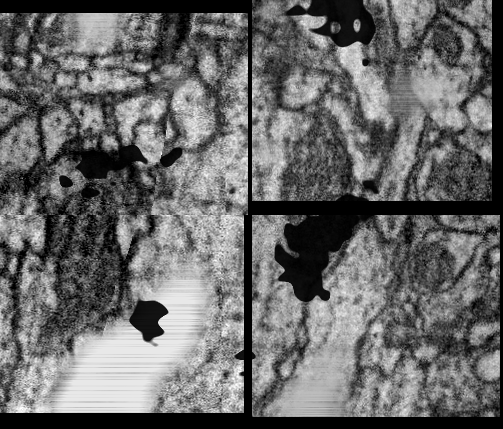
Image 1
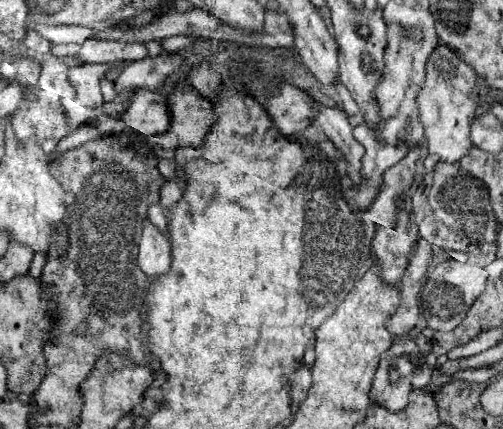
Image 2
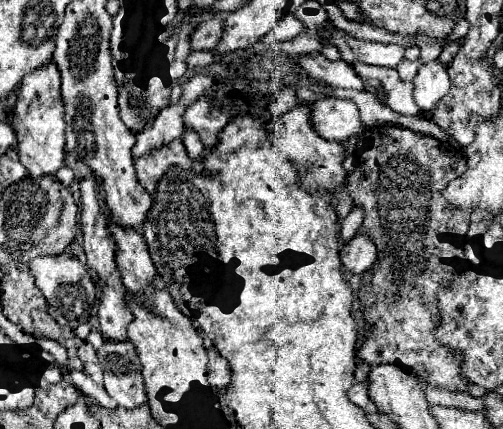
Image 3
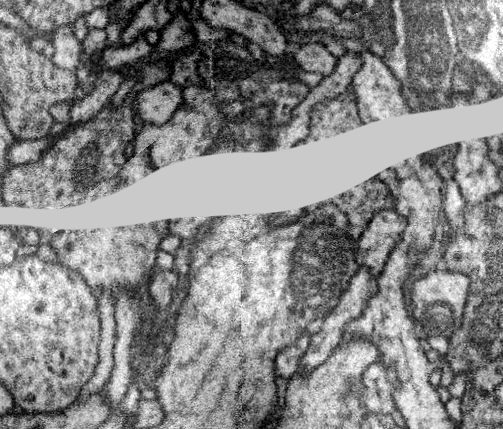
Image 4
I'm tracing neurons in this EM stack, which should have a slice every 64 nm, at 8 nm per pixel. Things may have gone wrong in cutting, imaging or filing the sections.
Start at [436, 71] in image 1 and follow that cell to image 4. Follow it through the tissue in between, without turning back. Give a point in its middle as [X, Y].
[479, 177]

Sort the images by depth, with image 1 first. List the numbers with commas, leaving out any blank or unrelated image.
1, 2, 3, 4

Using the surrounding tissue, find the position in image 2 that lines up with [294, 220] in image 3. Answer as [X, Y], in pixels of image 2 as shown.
[220, 226]

